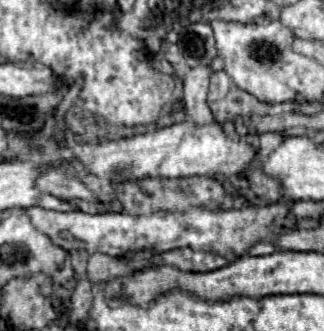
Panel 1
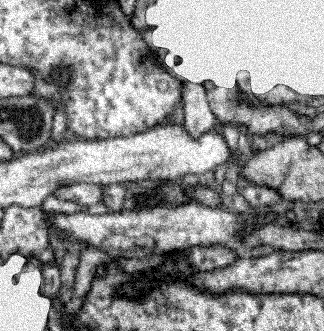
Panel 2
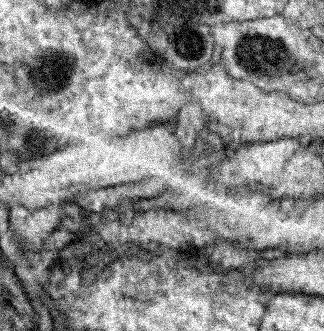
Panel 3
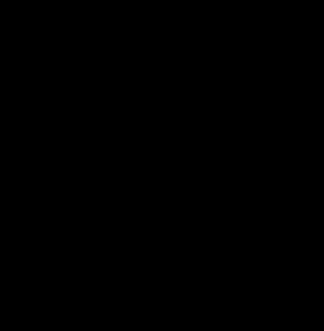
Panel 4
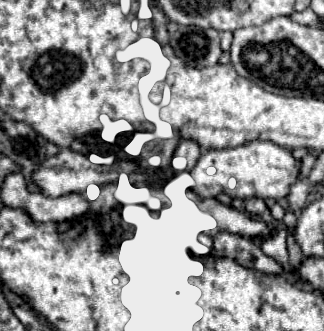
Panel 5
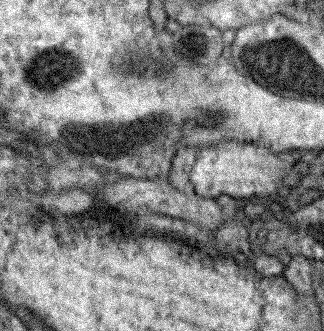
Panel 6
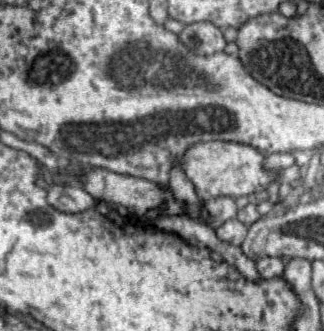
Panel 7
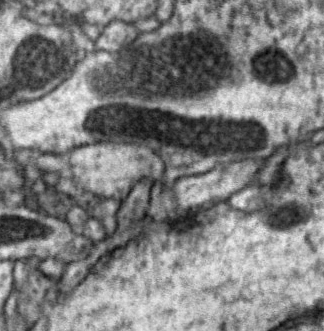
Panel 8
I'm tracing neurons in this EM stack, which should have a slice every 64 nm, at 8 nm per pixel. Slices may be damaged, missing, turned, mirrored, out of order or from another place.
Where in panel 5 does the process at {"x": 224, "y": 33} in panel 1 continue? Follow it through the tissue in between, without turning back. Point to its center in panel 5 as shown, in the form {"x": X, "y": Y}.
{"x": 290, "y": 60}

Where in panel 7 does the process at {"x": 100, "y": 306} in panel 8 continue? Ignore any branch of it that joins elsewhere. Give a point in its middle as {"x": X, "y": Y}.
{"x": 138, "y": 300}

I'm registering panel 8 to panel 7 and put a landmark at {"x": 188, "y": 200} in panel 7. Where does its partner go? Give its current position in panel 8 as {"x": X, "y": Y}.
{"x": 135, "y": 200}

